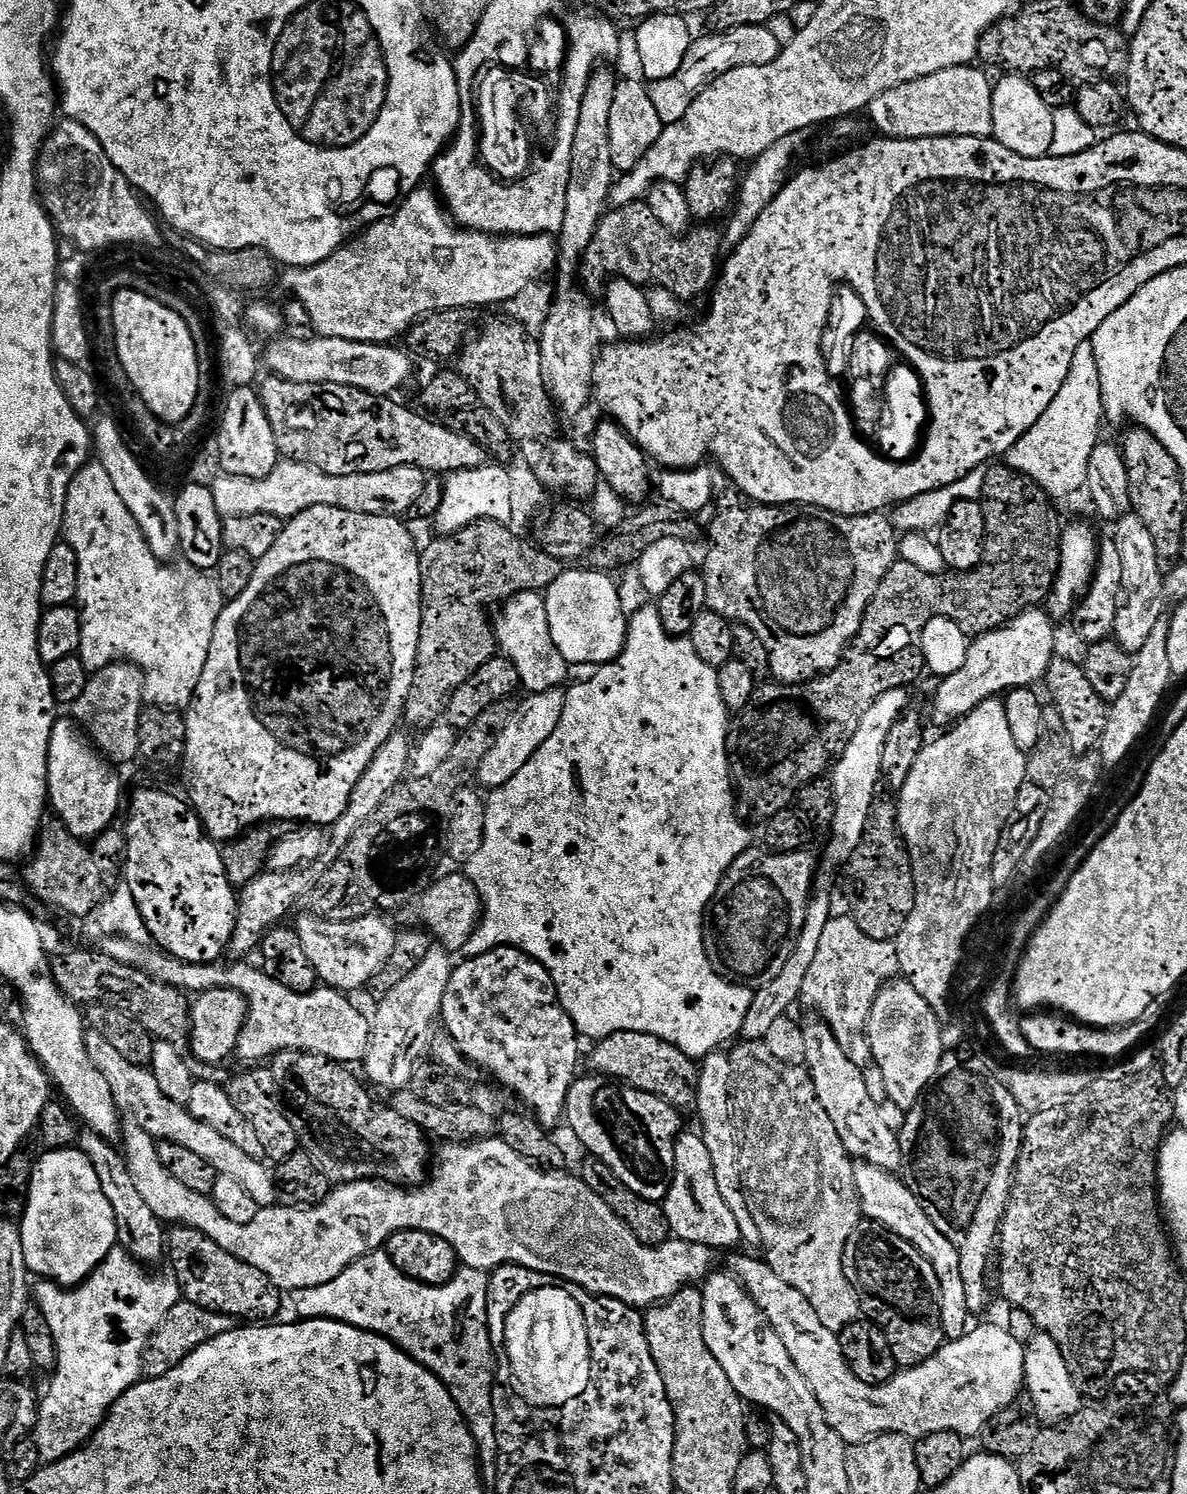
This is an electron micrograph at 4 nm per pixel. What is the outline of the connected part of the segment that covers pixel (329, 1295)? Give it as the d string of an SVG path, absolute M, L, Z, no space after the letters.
M377 1250L361 1260L356 1260L334 1282L314 1286L306 1290L295 1288L290 1294L292 1308L300 1320L337 1320L360 1328L364 1332L376 1332L392 1341L419 1364L426 1365L448 1388L448 1393L460 1407L460 1412L472 1429L476 1439L478 1460L483 1465L485 1477L497 1475L497 1442L492 1418L491 1388L494 1375L494 1349L487 1324L487 1286L489 1273L478 1268L461 1267L446 1284L423 1284L411 1280L389 1258L387 1251Z

